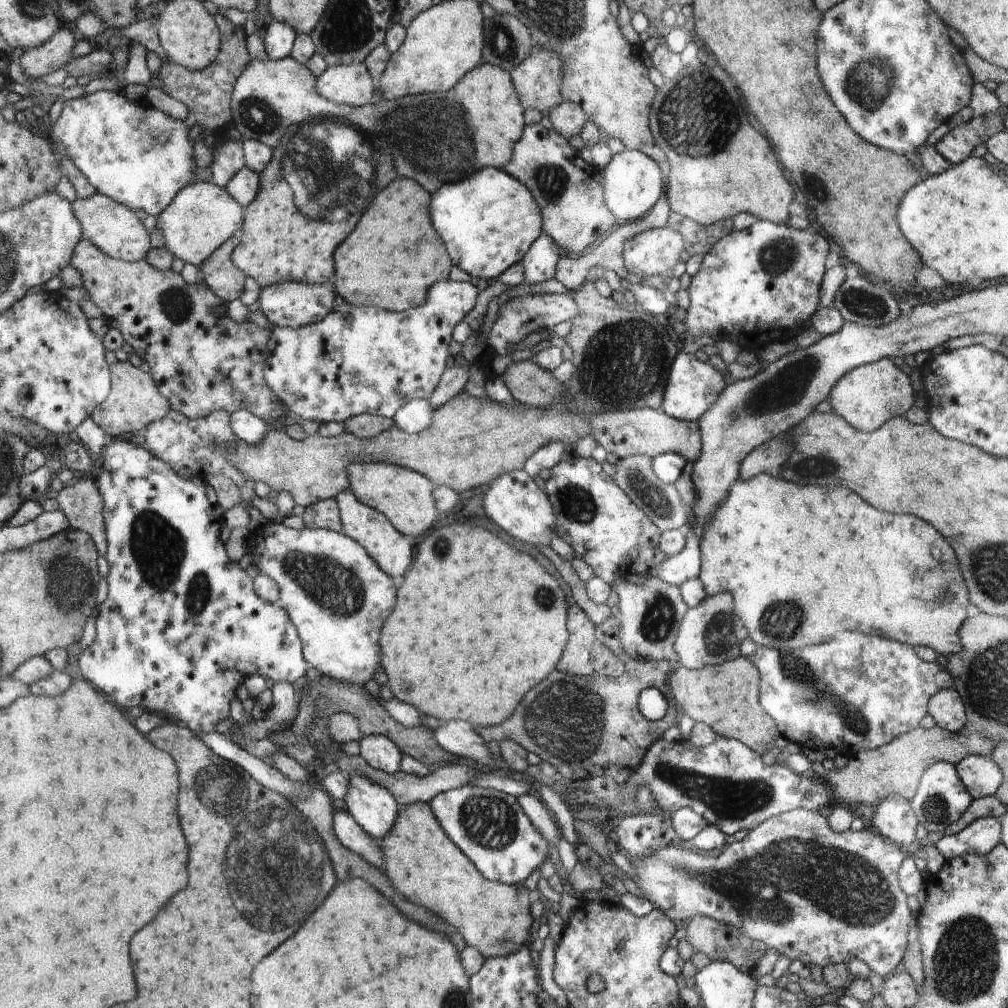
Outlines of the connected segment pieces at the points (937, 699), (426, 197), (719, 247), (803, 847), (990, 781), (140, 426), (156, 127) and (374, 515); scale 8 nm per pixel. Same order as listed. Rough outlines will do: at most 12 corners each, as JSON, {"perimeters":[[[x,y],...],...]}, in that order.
{"perimeters":[[[955,689],[934,694],[927,714],[939,728],[960,732],[964,704]],[[397,177],[338,248],[346,303],[426,304],[452,262],[430,194]],[[760,220],[688,286],[686,334],[795,339],[818,310],[820,234]],[[818,812],[717,853],[631,858],[679,928],[706,916],[822,968],[902,963],[913,851]],[[992,757],[956,764],[972,799],[996,795],[1004,780]],[[113,360],[113,392],[92,420],[108,438],[165,419],[150,374]],[[120,90],[51,139],[98,193],[161,216],[200,181],[186,124]],[[349,489],[334,500],[343,534],[390,577],[404,577],[412,546]]]}

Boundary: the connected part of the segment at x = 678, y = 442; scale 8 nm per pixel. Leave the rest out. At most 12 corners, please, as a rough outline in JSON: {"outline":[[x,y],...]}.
{"outline":[[659,409],[592,412],[591,435],[619,459],[696,462],[697,422]]}

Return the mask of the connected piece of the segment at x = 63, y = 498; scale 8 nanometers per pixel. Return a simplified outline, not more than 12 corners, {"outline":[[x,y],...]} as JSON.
{"outline":[[78,476],[56,502],[70,529],[89,534],[105,557],[102,496]]}

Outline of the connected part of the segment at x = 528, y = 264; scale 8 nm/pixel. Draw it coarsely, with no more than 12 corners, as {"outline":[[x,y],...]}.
{"outline":[[547,234],[521,261],[524,282],[554,278],[558,245]]}

